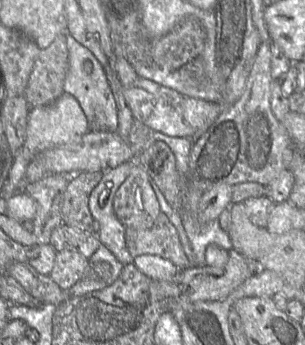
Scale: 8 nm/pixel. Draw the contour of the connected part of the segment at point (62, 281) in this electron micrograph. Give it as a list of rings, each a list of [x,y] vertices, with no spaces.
[[[58,251],[49,276],[62,290],[67,291],[86,276],[90,265],[90,260],[78,252]]]

